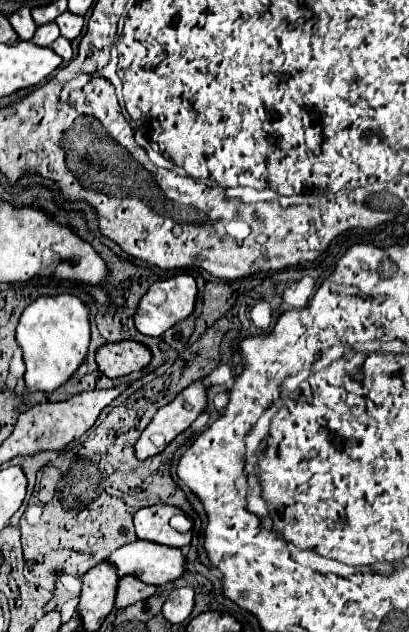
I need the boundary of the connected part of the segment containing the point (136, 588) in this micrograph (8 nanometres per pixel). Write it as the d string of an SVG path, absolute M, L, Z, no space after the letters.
M125 576L117 584L117 594L115 594L115 608L127 608L139 600L147 600L149 596L155 594L155 586L143 584L135 576Z

